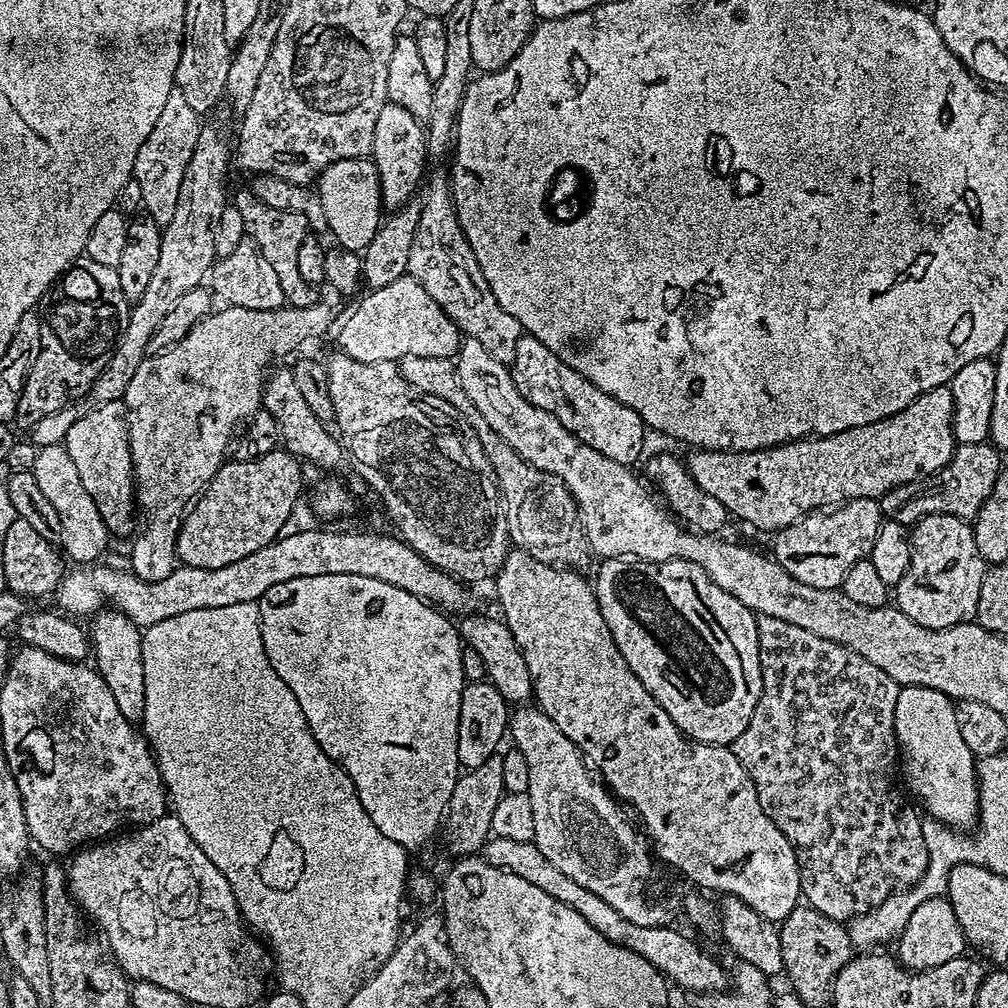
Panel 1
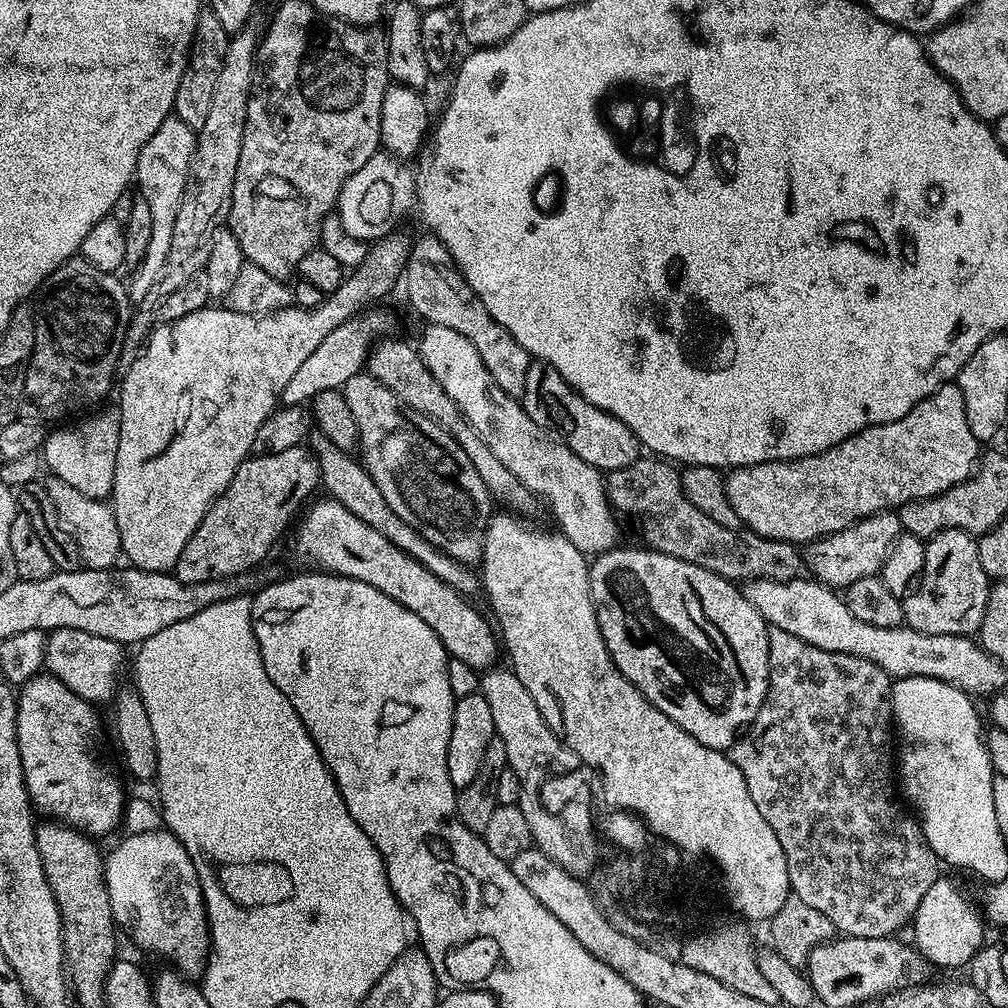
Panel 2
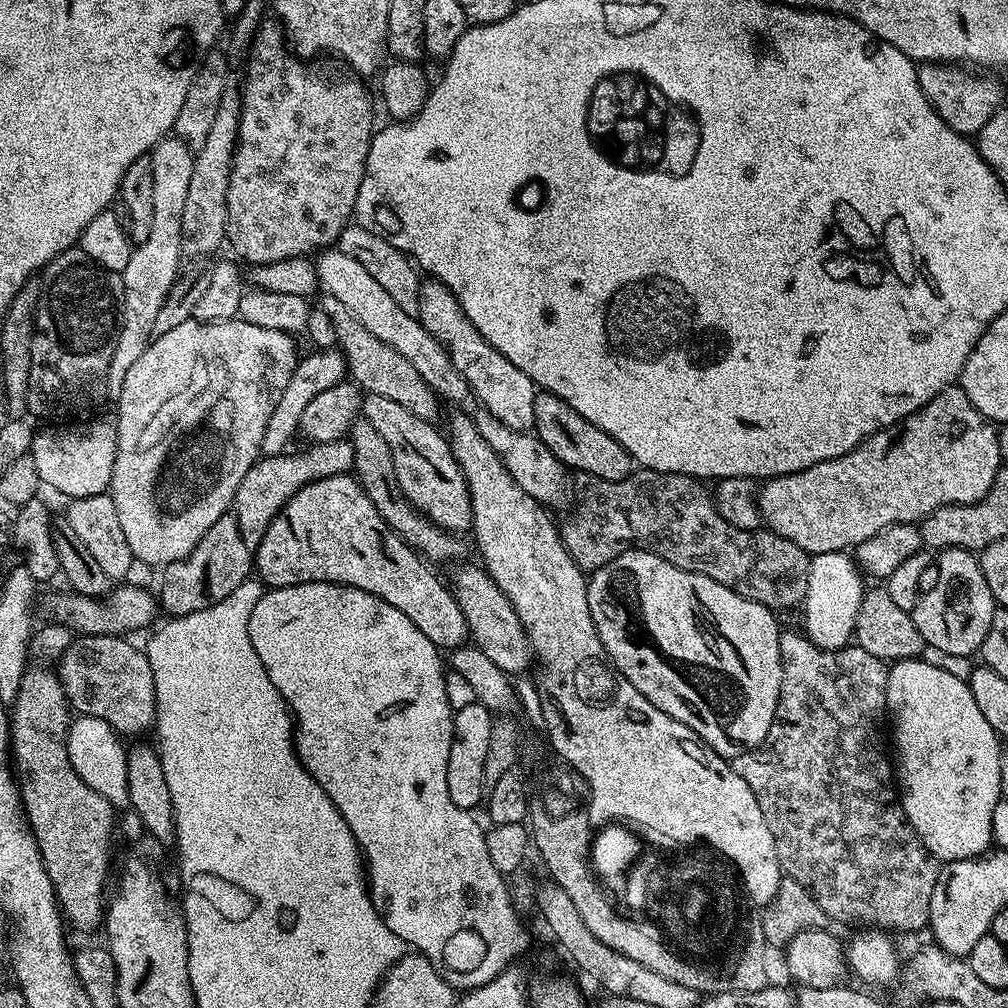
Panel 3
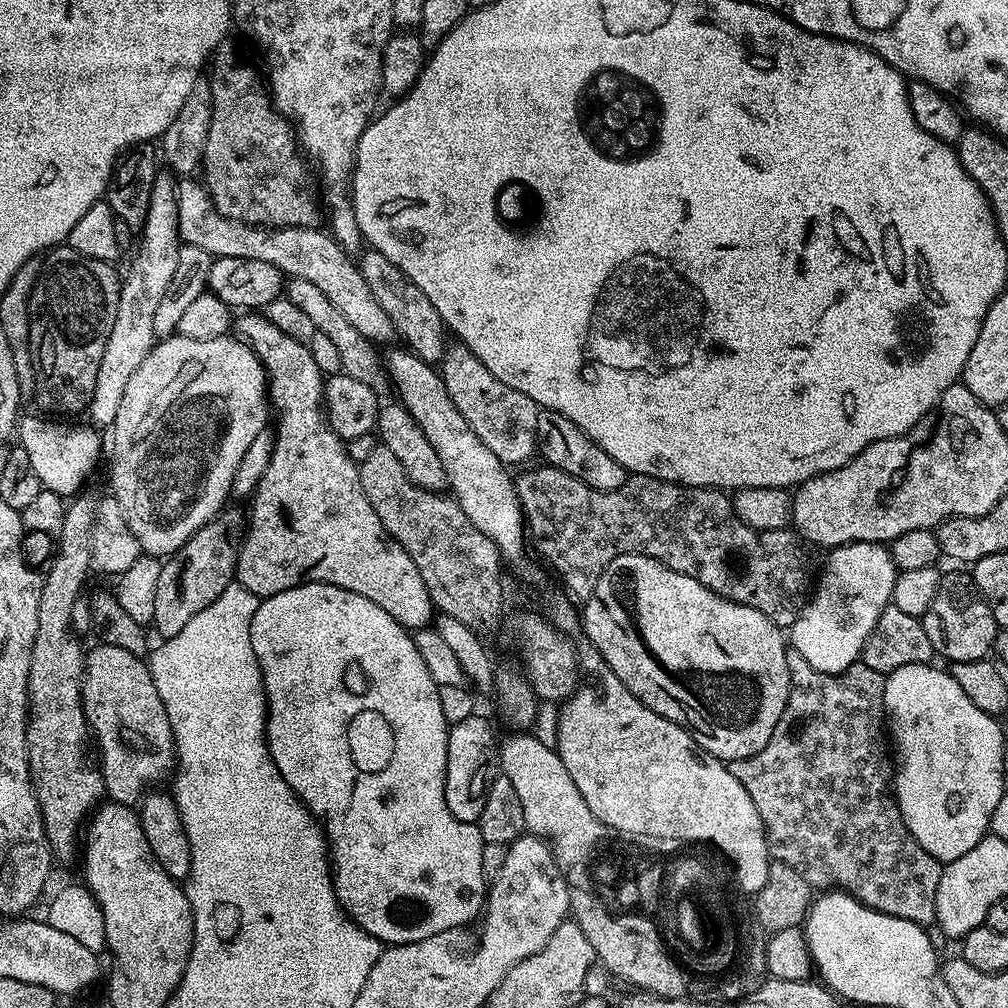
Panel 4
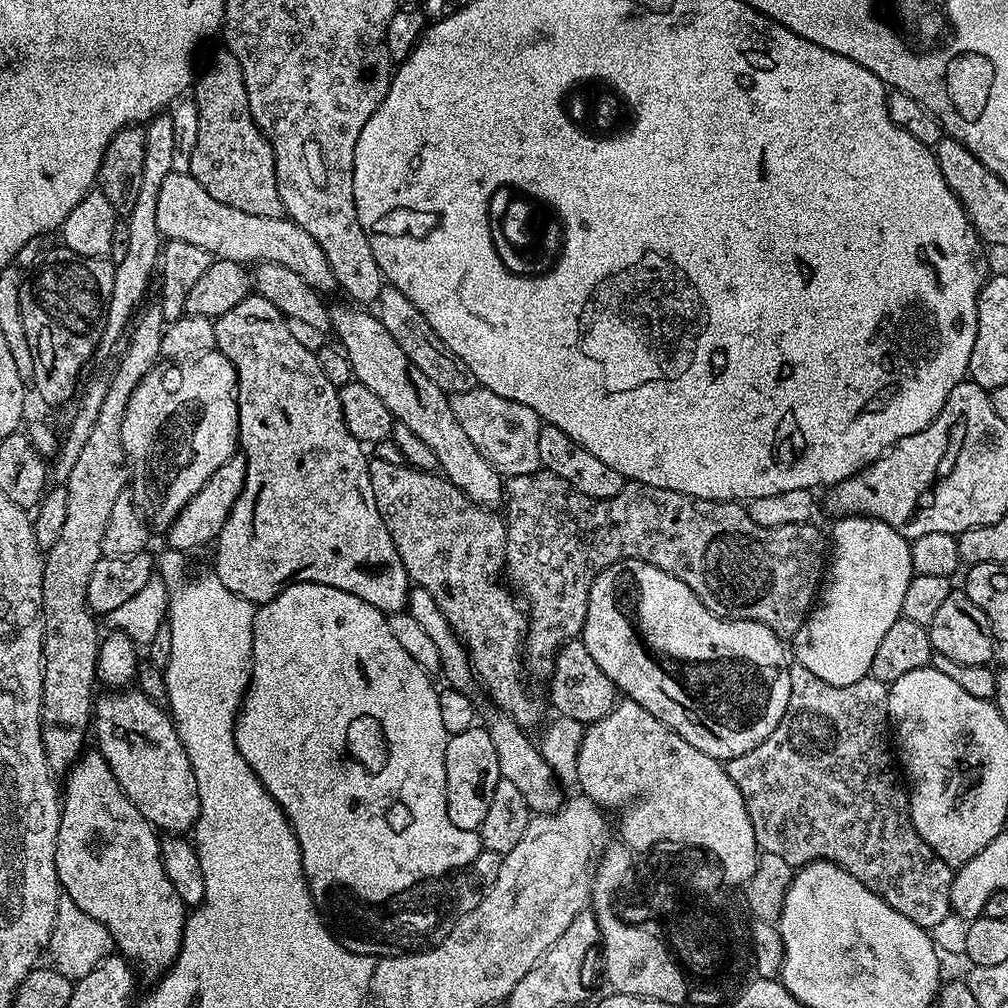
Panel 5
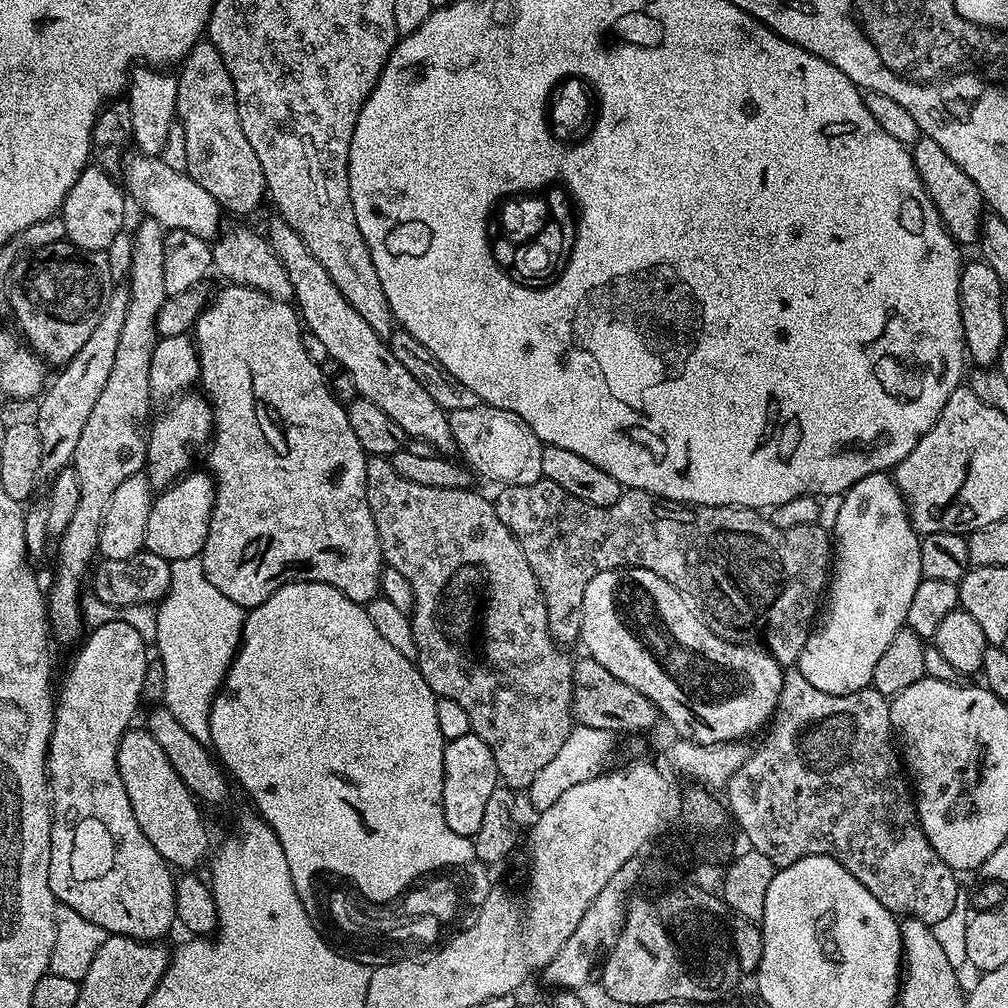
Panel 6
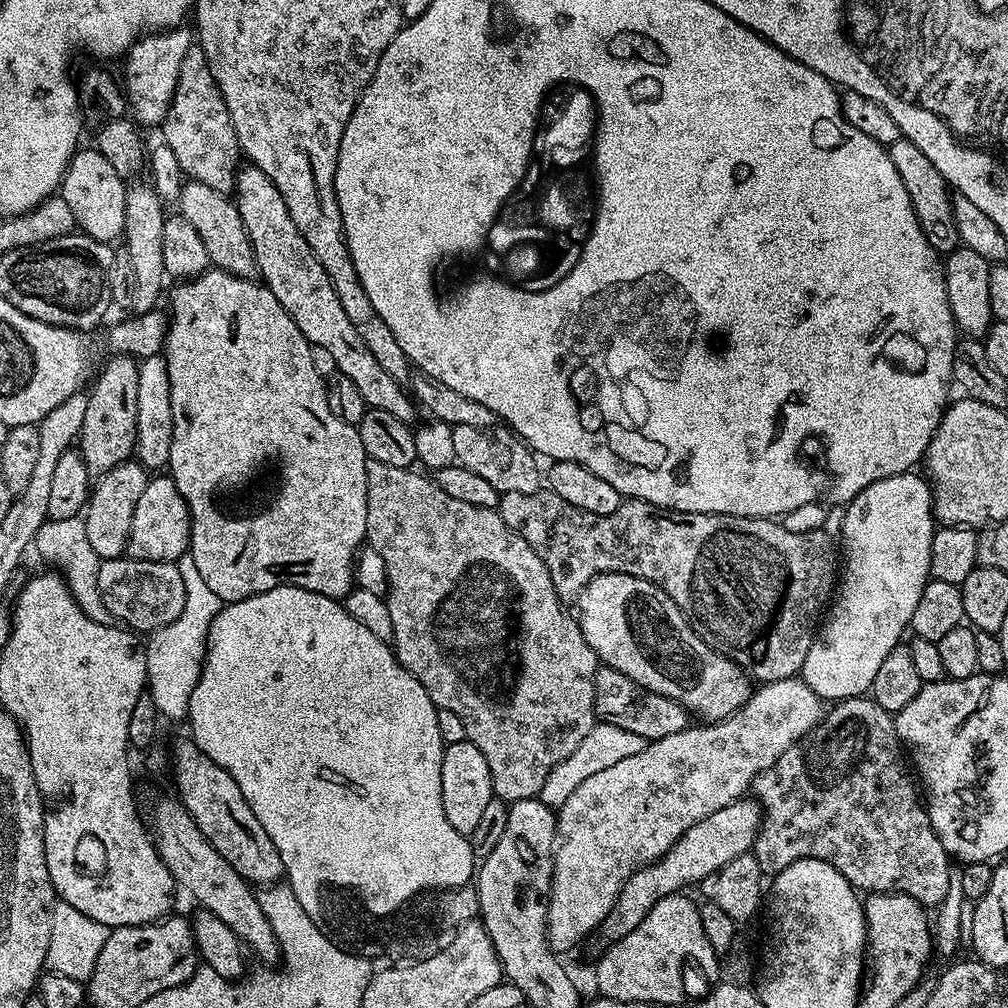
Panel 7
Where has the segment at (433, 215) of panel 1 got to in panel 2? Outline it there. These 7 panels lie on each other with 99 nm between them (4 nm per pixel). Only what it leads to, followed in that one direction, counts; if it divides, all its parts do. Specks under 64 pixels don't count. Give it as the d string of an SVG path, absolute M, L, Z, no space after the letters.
M424 234L421 240L413 243L408 264L404 267L403 288L413 310L421 316L421 321L458 330L462 338L468 338L474 344L474 350L478 350L482 362L486 362L486 370L499 388L507 396L523 397L526 370L530 363L528 352L522 350L522 346L518 346L518 342L514 342L511 334L494 322L494 318L490 318L486 306L482 306L482 302L472 293L452 255L436 236Z

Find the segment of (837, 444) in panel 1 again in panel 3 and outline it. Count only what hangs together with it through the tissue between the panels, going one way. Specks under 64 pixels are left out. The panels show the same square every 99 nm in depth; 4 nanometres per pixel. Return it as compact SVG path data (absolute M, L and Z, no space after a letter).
M953 386L942 389L929 404L906 419L867 436L854 450L801 472L763 481L758 488L760 519L767 531L790 538L812 556L847 553L866 542L866 538L874 538L878 530L895 524L916 524L947 504L978 502L990 490L1001 467L997 425L978 414L963 390Z

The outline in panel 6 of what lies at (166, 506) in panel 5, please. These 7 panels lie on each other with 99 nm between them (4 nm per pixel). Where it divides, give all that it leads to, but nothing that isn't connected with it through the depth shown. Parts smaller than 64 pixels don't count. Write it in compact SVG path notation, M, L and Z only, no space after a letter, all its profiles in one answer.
M184 394L171 405L165 416L160 416L152 424L152 429L147 429L146 439L148 441L148 458L146 461L146 475L153 489L163 490L172 485L193 467L192 451L199 444L207 445L212 435L214 427L214 408L203 395L192 396L193 394Z

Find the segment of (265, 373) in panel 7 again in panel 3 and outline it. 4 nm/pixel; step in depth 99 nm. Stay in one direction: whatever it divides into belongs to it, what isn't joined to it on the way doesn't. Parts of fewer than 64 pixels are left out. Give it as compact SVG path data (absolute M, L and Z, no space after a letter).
M345 474L315 480L302 486L284 503L284 508L262 534L262 542L256 551L255 575L269 589L309 584L315 580L325 580L327 584L349 584L402 610L402 614L406 614L406 618L410 618L410 622L414 622L414 626L418 626L418 630L422 630L422 634L426 634L426 638L430 638L430 642L434 642L437 648L451 650L461 647L469 639L468 627L458 602L452 596L451 587L445 581L443 584L427 568L429 565L421 554L407 544L403 537L385 528L384 519L378 514L374 502L370 502L364 493L364 488L355 475Z

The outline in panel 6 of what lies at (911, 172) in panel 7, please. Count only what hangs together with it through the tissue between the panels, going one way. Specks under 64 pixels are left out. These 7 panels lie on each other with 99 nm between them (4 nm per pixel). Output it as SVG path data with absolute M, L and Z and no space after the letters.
M921 135L915 144L911 145L912 161L918 170L918 178L922 178L922 186L926 194L934 202L944 228L956 241L957 245L975 245L981 238L981 223L986 216L986 205L978 186L970 182L970 174L966 174L950 158L934 138Z

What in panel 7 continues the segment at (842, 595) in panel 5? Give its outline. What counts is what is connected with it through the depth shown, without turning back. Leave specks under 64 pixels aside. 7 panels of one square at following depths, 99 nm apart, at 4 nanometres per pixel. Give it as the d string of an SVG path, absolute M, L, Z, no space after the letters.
M915 471L903 472L870 482L870 486L843 509L844 525L840 528L844 535L842 564L848 569L845 572L843 569L838 595L831 601L830 611L813 639L802 669L806 686L825 702L849 700L851 696L865 695L871 689L874 674L878 674L886 654L905 639L904 631L909 631L914 606L918 606L918 598L922 598L922 590L928 585L932 575L930 546L938 524L932 515L932 489L923 475L916 475Z

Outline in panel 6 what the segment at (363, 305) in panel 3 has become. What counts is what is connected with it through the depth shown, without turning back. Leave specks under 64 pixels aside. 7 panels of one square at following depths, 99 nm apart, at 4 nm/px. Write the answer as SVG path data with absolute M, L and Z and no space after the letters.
M139 154L129 155L125 159L122 184L131 203L133 200L145 217L159 222L167 231L185 230L203 240L215 241L222 231L222 209L219 202L210 198L210 194L206 194L206 190L202 190L202 186L198 186L198 182L194 182L194 178L190 178L187 171L179 167L171 168L166 161L164 158Z

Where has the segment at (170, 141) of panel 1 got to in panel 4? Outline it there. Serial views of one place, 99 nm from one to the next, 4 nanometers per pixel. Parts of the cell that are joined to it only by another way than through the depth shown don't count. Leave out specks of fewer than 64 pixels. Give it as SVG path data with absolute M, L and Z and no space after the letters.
M157 175L154 190L150 190L150 210L139 233L140 246L128 273L123 273L122 276L118 314L110 329L102 362L98 365L98 382L94 382L94 394L86 409L86 416L93 420L89 421L100 430L111 429L114 418L118 418L118 406L122 402L122 393L126 391L130 377L134 370L138 370L138 366L142 366L146 354L150 354L153 344L157 343L154 313L158 302L162 302L167 288L170 287L170 278L174 278L174 266L178 266L178 250L182 241L178 226L177 181L171 175L168 176Z

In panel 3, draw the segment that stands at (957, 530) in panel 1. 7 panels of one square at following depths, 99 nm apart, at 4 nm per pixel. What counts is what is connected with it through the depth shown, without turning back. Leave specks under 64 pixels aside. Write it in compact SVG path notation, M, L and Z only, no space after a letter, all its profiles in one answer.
M946 548L935 557L934 576L936 581L932 589L925 591L912 608L910 613L914 626L918 626L918 634L922 634L925 645L929 649L937 648L948 656L968 656L979 653L980 647L986 642L986 634L990 634L992 619L998 607L996 600L990 594L990 586L986 586L986 578L980 569L980 562L975 552L964 548Z

